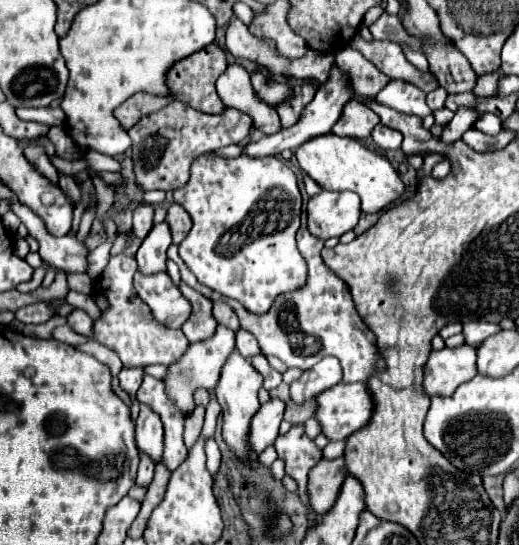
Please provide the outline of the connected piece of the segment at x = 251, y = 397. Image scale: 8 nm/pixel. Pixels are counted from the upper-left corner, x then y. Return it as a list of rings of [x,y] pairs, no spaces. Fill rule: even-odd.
[[[234,350],[220,374],[220,382],[216,386],[216,398],[218,404],[222,406],[222,418],[224,418],[224,426],[222,426],[222,434],[226,444],[240,456],[240,458],[248,458],[250,450],[246,444],[246,436],[248,436],[248,426],[252,416],[258,412],[260,404],[258,404],[258,390],[262,388],[262,376],[254,370],[254,366],[250,364],[250,360],[246,360],[238,350]]]

